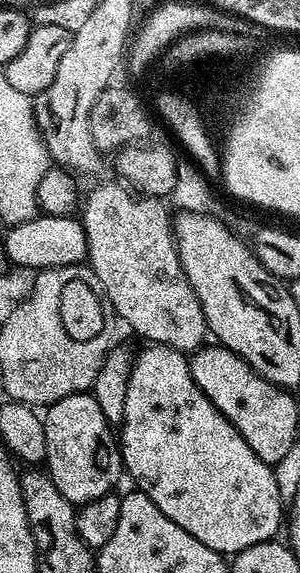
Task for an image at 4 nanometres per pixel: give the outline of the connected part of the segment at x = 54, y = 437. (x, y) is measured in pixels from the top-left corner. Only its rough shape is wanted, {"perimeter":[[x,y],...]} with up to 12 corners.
{"perimeter":[[94,393],[42,415],[45,470],[78,508],[125,474]]}

